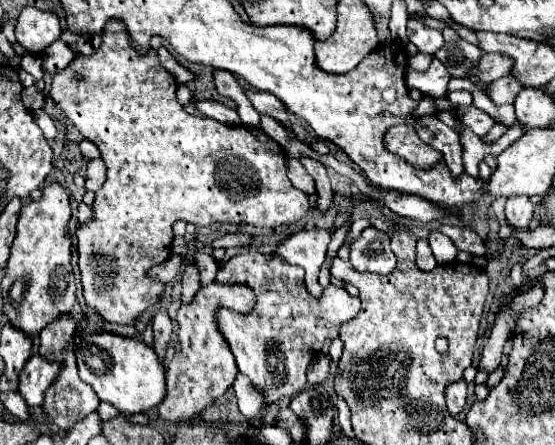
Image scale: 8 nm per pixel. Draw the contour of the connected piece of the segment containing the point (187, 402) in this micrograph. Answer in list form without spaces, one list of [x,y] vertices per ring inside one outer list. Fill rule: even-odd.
[[[213,282],[201,287],[193,301],[181,305],[177,314],[177,335],[180,351],[172,359],[170,375],[166,375],[166,399],[158,405],[158,417],[170,423],[188,423],[200,415],[204,407],[208,407],[216,397],[220,397],[236,379],[238,367],[234,355],[230,353],[224,337],[216,329],[214,311],[216,307],[234,307],[240,313],[248,313],[254,305],[254,293],[244,285],[218,285]]]

